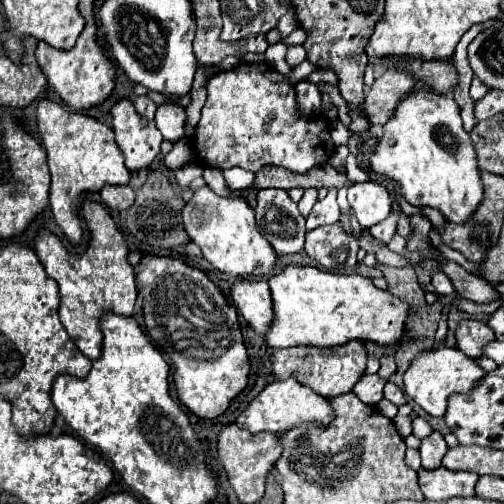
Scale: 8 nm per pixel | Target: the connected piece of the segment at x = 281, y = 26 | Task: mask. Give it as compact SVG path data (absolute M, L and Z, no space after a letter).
M291 12L291 14L285 14L281 20L279 20L279 24L277 24L277 30L281 32L281 40L285 40L291 32L295 32L299 28L299 22L297 22L297 18L295 18L295 14Z

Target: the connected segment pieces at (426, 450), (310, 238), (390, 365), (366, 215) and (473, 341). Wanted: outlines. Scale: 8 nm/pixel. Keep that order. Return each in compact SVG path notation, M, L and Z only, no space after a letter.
M433 430L427 438L421 440L419 452L421 452L421 466L433 470L433 468L441 466L441 458L447 452L447 444L445 444L443 436L437 430Z
M341 222L319 226L307 232L305 252L311 260L329 272L341 272L357 264L359 240L345 232Z
M383 354L379 362L381 362L381 368L379 368L377 374L387 380L395 372L395 356L393 354Z
M377 182L349 186L347 200L363 228L371 228L373 224L385 220L391 212L389 190L385 190L385 186L377 186Z
M461 320L455 330L455 338L457 338L457 348L463 354L467 354L469 358L477 358L481 356L481 346L495 340L495 334L481 320Z

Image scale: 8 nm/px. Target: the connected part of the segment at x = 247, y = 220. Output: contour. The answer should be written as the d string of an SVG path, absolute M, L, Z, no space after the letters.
M201 186L191 194L191 200L183 206L181 218L189 238L201 248L203 258L209 260L217 270L235 278L243 278L261 276L273 268L277 254L257 230L255 214L247 200L239 196L221 198L209 186Z

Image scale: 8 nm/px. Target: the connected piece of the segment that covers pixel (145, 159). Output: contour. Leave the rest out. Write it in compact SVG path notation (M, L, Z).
M127 96L115 102L111 118L117 146L125 156L125 166L131 172L147 168L159 154L159 146L163 142L155 122L143 118Z

